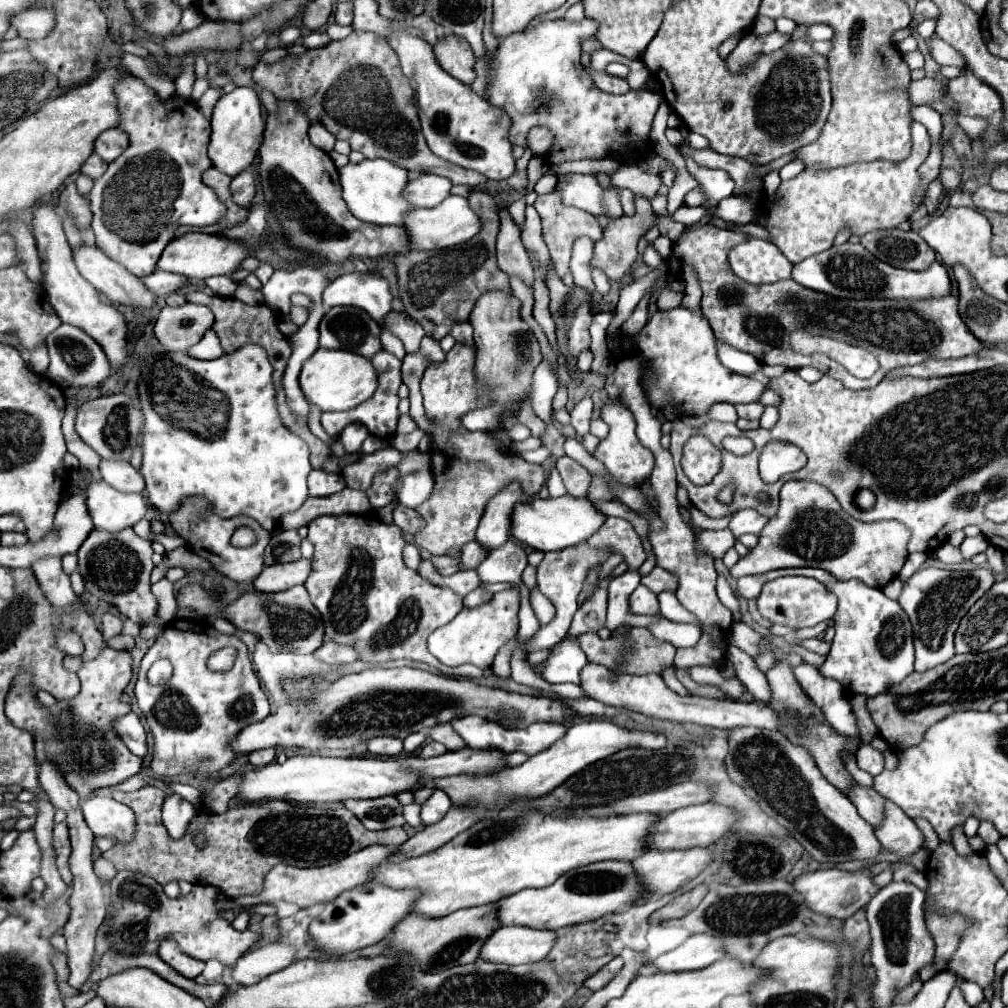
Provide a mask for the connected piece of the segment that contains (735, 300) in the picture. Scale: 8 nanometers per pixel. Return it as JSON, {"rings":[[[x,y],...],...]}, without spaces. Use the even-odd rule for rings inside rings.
{"rings":[[[703,225],[701,229],[683,233],[673,245],[669,271],[677,275],[683,263],[691,263],[695,267],[703,289],[701,311],[709,319],[715,337],[729,347],[751,353],[759,363],[783,365],[787,369],[815,367],[823,375],[841,381],[849,389],[869,389],[875,387],[891,369],[917,365],[931,357],[957,359],[965,355],[975,355],[985,347],[967,331],[957,311],[957,297],[953,295],[929,297],[925,301],[839,299],[827,293],[807,289],[793,279],[777,281],[771,285],[747,283],[739,279],[727,263],[729,249],[745,241],[745,237],[745,233],[735,233],[731,229],[719,229],[713,225]],[[811,323],[815,323],[815,333],[833,337],[837,341],[845,341],[849,345],[859,345],[875,353],[875,357],[881,363],[881,369],[871,379],[857,379],[849,375],[845,367],[825,357],[825,353],[803,355],[793,351],[789,345],[791,333],[797,329],[807,329]]]}

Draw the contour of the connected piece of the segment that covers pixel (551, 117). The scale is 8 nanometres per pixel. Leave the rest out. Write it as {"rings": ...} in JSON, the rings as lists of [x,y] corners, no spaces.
{"rings":[[[559,19],[559,21],[543,21],[543,23],[535,25],[535,27],[529,27],[529,29],[521,31],[521,33],[513,33],[513,35],[509,35],[509,37],[499,39],[499,45],[497,45],[495,53],[493,53],[493,55],[489,57],[489,61],[487,61],[487,77],[489,77],[489,79],[487,79],[487,89],[485,89],[487,93],[485,93],[485,97],[487,97],[487,101],[489,101],[491,105],[501,107],[501,109],[505,109],[505,111],[509,113],[509,117],[511,117],[511,121],[513,121],[513,125],[515,125],[515,145],[527,147],[527,133],[529,133],[531,127],[547,127],[547,129],[551,129],[553,135],[555,135],[555,141],[553,141],[553,145],[551,145],[551,149],[547,151],[547,155],[553,157],[553,155],[557,155],[557,153],[563,153],[563,161],[549,161],[549,163],[555,165],[555,167],[559,167],[559,163],[565,163],[565,161],[581,161],[581,159],[601,161],[601,159],[609,159],[609,157],[615,157],[617,153],[623,153],[623,149],[627,149],[627,147],[629,147],[629,155],[631,155],[631,151],[637,151],[637,145],[639,145],[639,151],[647,151],[647,155],[649,155],[649,151],[651,151],[651,149],[649,149],[649,137],[645,137],[645,135],[651,133],[653,117],[655,117],[657,107],[659,107],[659,103],[661,103],[663,99],[661,99],[659,93],[651,93],[649,89],[629,91],[629,93],[625,93],[625,95],[609,95],[609,93],[599,91],[599,89],[593,85],[593,81],[589,79],[585,67],[583,67],[581,61],[579,61],[579,55],[581,55],[581,37],[583,37],[583,39],[589,39],[589,37],[595,35],[595,31],[597,31],[597,21],[593,21],[593,19],[583,19],[583,21],[577,21],[577,23],[571,23],[571,21],[565,21],[565,19]]]}

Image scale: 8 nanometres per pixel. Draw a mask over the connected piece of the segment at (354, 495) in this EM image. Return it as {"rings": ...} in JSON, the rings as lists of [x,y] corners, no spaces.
{"rings":[[[345,487],[341,493],[333,493],[329,497],[307,497],[297,511],[281,517],[281,527],[299,529],[301,525],[311,523],[319,515],[341,515],[341,513],[349,513],[349,515],[371,513],[371,505],[365,491],[355,491]]]}

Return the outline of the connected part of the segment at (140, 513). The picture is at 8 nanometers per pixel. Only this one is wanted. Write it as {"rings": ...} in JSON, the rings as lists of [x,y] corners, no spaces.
{"rings":[[[95,481],[87,489],[89,515],[97,529],[121,531],[133,527],[147,513],[147,503],[139,493],[121,493],[103,481]]]}

